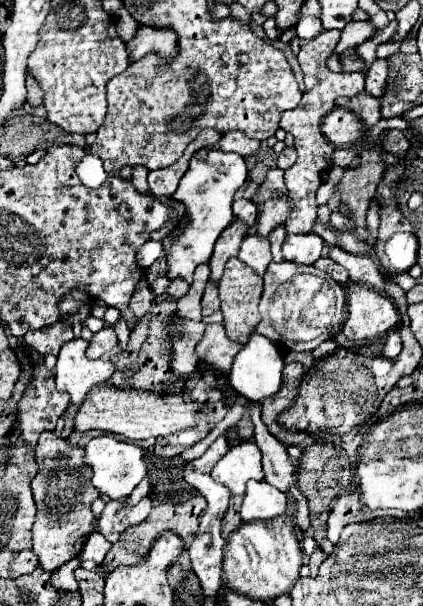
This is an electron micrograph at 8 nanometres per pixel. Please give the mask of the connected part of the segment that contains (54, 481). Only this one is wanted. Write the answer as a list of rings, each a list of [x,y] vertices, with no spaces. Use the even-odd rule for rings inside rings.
[[[45,431],[35,447],[35,457],[41,457],[41,471],[31,481],[37,515],[33,523],[33,549],[39,555],[41,567],[51,573],[69,559],[77,557],[93,531],[91,503],[99,497],[91,481],[91,469],[83,465],[83,447],[73,447],[69,441],[57,437],[55,431]]]

